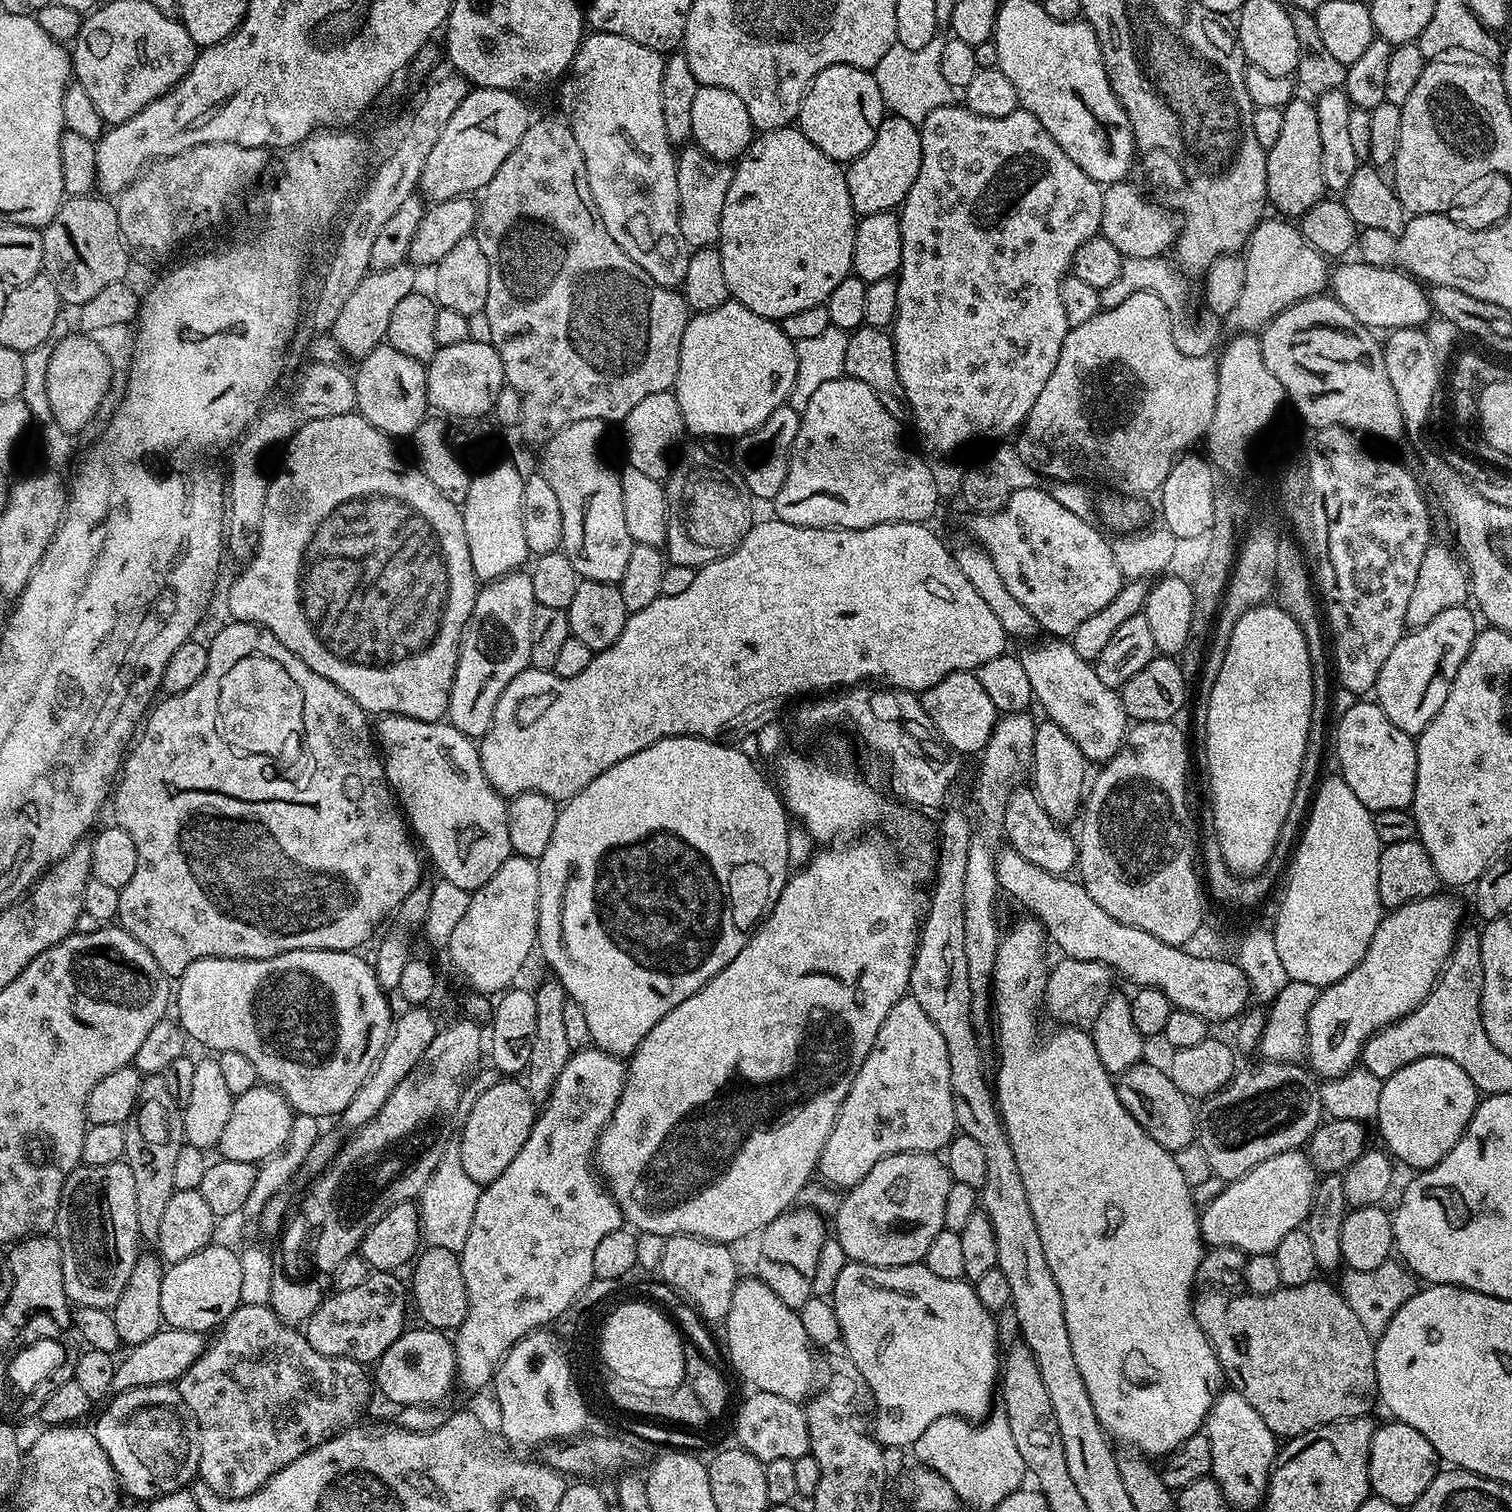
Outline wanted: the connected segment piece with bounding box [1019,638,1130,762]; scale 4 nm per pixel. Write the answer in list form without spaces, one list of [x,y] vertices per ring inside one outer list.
[[[1044,638],[1041,644],[1036,643],[1029,643],[1025,647],[1029,648],[1019,653],[1019,658],[1022,667],[1026,669],[1026,675],[1030,677],[1030,686],[1035,699],[1044,707],[1043,715],[1058,726],[1062,726],[1062,730],[1066,730],[1066,734],[1074,738],[1074,743],[1078,746],[1078,750],[1082,750],[1085,761],[1107,762],[1111,760],[1113,754],[1124,745],[1124,737],[1130,727],[1130,718],[1124,713],[1119,691],[1106,686],[1106,682],[1098,678],[1095,667],[1089,661],[1078,658],[1078,654],[1074,654],[1071,643],[1067,639]]]

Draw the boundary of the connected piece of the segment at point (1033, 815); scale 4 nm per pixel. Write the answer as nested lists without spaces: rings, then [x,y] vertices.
[[[1020,786],[1009,792],[1008,802],[1004,805],[1002,817],[1004,828],[1008,831],[1008,841],[1012,849],[1022,858],[1034,862],[1042,870],[1053,874],[1068,874],[1077,867],[1078,864],[1078,844],[1063,832],[1061,825],[1042,810],[1040,799],[1035,791],[1028,786]]]

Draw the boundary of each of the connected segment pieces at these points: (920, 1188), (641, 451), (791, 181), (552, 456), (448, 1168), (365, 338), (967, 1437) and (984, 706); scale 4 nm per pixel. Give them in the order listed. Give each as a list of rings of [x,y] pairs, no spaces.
[[[903,1152],[882,1158],[853,1188],[843,1193],[844,1201],[836,1212],[836,1232],[834,1238],[846,1250],[849,1261],[869,1264],[879,1268],[893,1268],[923,1261],[930,1242],[945,1231],[946,1197],[950,1195],[953,1178],[948,1165],[939,1155],[931,1152]]]
[[[675,391],[659,392],[650,394],[650,398],[642,398],[642,402],[638,402],[638,406],[634,406],[630,414],[626,414],[622,428],[624,428],[624,452],[628,455],[627,467],[646,474],[646,478],[667,481],[674,467],[672,447],[679,442],[680,435],[685,435],[686,432]]]
[[[799,127],[762,132],[753,139],[735,165],[720,218],[718,247],[731,299],[777,322],[786,314],[827,301],[834,286],[852,272],[858,217],[852,209],[844,173],[845,169],[822,154]]]
[[[583,420],[554,434],[543,449],[542,474],[558,497],[562,510],[562,550],[574,562],[576,573],[586,580],[619,585],[634,542],[622,514],[622,486],[617,469],[612,469],[600,453],[604,428],[605,421]]]
[[[445,1151],[418,1197],[423,1239],[433,1248],[459,1253],[460,1247],[466,1242],[466,1234],[470,1234],[470,1222],[474,1222],[474,1210],[478,1206],[481,1191],[481,1185],[476,1184],[466,1170],[462,1170],[459,1151]]]
[[[407,263],[391,268],[389,272],[369,271],[362,282],[358,282],[358,290],[350,294],[346,306],[338,313],[336,325],[331,330],[331,337],[335,340],[341,353],[349,356],[353,362],[359,362],[368,356],[387,337],[390,326],[390,314],[406,294],[410,294],[417,287],[415,267]]]
[[[992,1414],[983,1422],[973,1423],[961,1420],[958,1416],[938,1418],[938,1422],[930,1422],[926,1430],[917,1438],[914,1445],[919,1463],[932,1472],[938,1473],[950,1486],[954,1486],[957,1501],[969,1504],[972,1508],[991,1510],[1012,1492],[1017,1492],[1025,1483],[1026,1469],[1022,1462],[1022,1454],[1018,1454],[1018,1446],[1014,1443],[1014,1434],[1010,1434],[1010,1422],[1002,1414]]]
[[[975,671],[951,672],[942,678],[942,682],[927,688],[919,697],[919,702],[926,710],[936,735],[941,736],[955,752],[979,754],[990,742],[998,713],[982,682],[978,682]]]

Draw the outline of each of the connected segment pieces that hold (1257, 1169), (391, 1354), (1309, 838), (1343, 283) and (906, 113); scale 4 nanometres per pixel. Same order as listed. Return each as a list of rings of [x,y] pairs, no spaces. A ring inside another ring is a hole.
[[[1303,1151],[1266,1157],[1242,1178],[1225,1183],[1212,1205],[1199,1213],[1200,1234],[1205,1245],[1227,1244],[1245,1254],[1275,1253],[1278,1242],[1307,1221],[1317,1183],[1318,1173]]]
[[[427,1326],[409,1327],[374,1365],[374,1384],[395,1406],[436,1406],[451,1390],[456,1378],[456,1350],[443,1331]]]
[[[1326,776],[1319,781],[1310,801],[1310,811],[1302,835],[1295,845],[1296,857],[1292,860],[1288,889],[1284,892],[1284,901],[1276,916],[1276,928],[1271,929],[1278,946],[1278,958],[1282,958],[1282,966],[1286,966],[1289,980],[1308,982],[1319,988],[1340,981],[1346,974],[1350,974],[1350,970],[1354,970],[1354,966],[1360,964],[1382,915],[1378,894],[1378,862],[1382,845],[1374,831],[1374,814],[1362,806],[1362,802],[1358,802],[1354,790],[1346,786],[1343,776]]]
[[[1363,262],[1344,264],[1330,276],[1331,295],[1339,304],[1346,306],[1346,310],[1350,310],[1359,324],[1369,330],[1418,328],[1427,325],[1434,313],[1429,293],[1423,290],[1425,291],[1411,275],[1392,266],[1379,268]]]
[[[940,38],[922,46],[922,50],[906,50],[906,46],[895,43],[886,54],[882,54],[882,62],[876,64],[874,75],[878,90],[890,94],[891,115],[901,116],[906,122],[919,126],[931,112],[953,103],[954,89],[946,78],[942,78],[943,45],[944,40]]]

